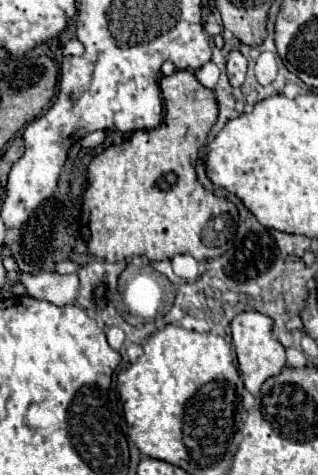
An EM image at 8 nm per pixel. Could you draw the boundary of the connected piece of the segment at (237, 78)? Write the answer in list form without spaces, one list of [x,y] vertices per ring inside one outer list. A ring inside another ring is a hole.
[[[232,50],[228,54],[228,60],[226,60],[226,72],[228,72],[228,80],[234,88],[242,86],[244,82],[244,76],[246,76],[246,58],[240,50]]]

